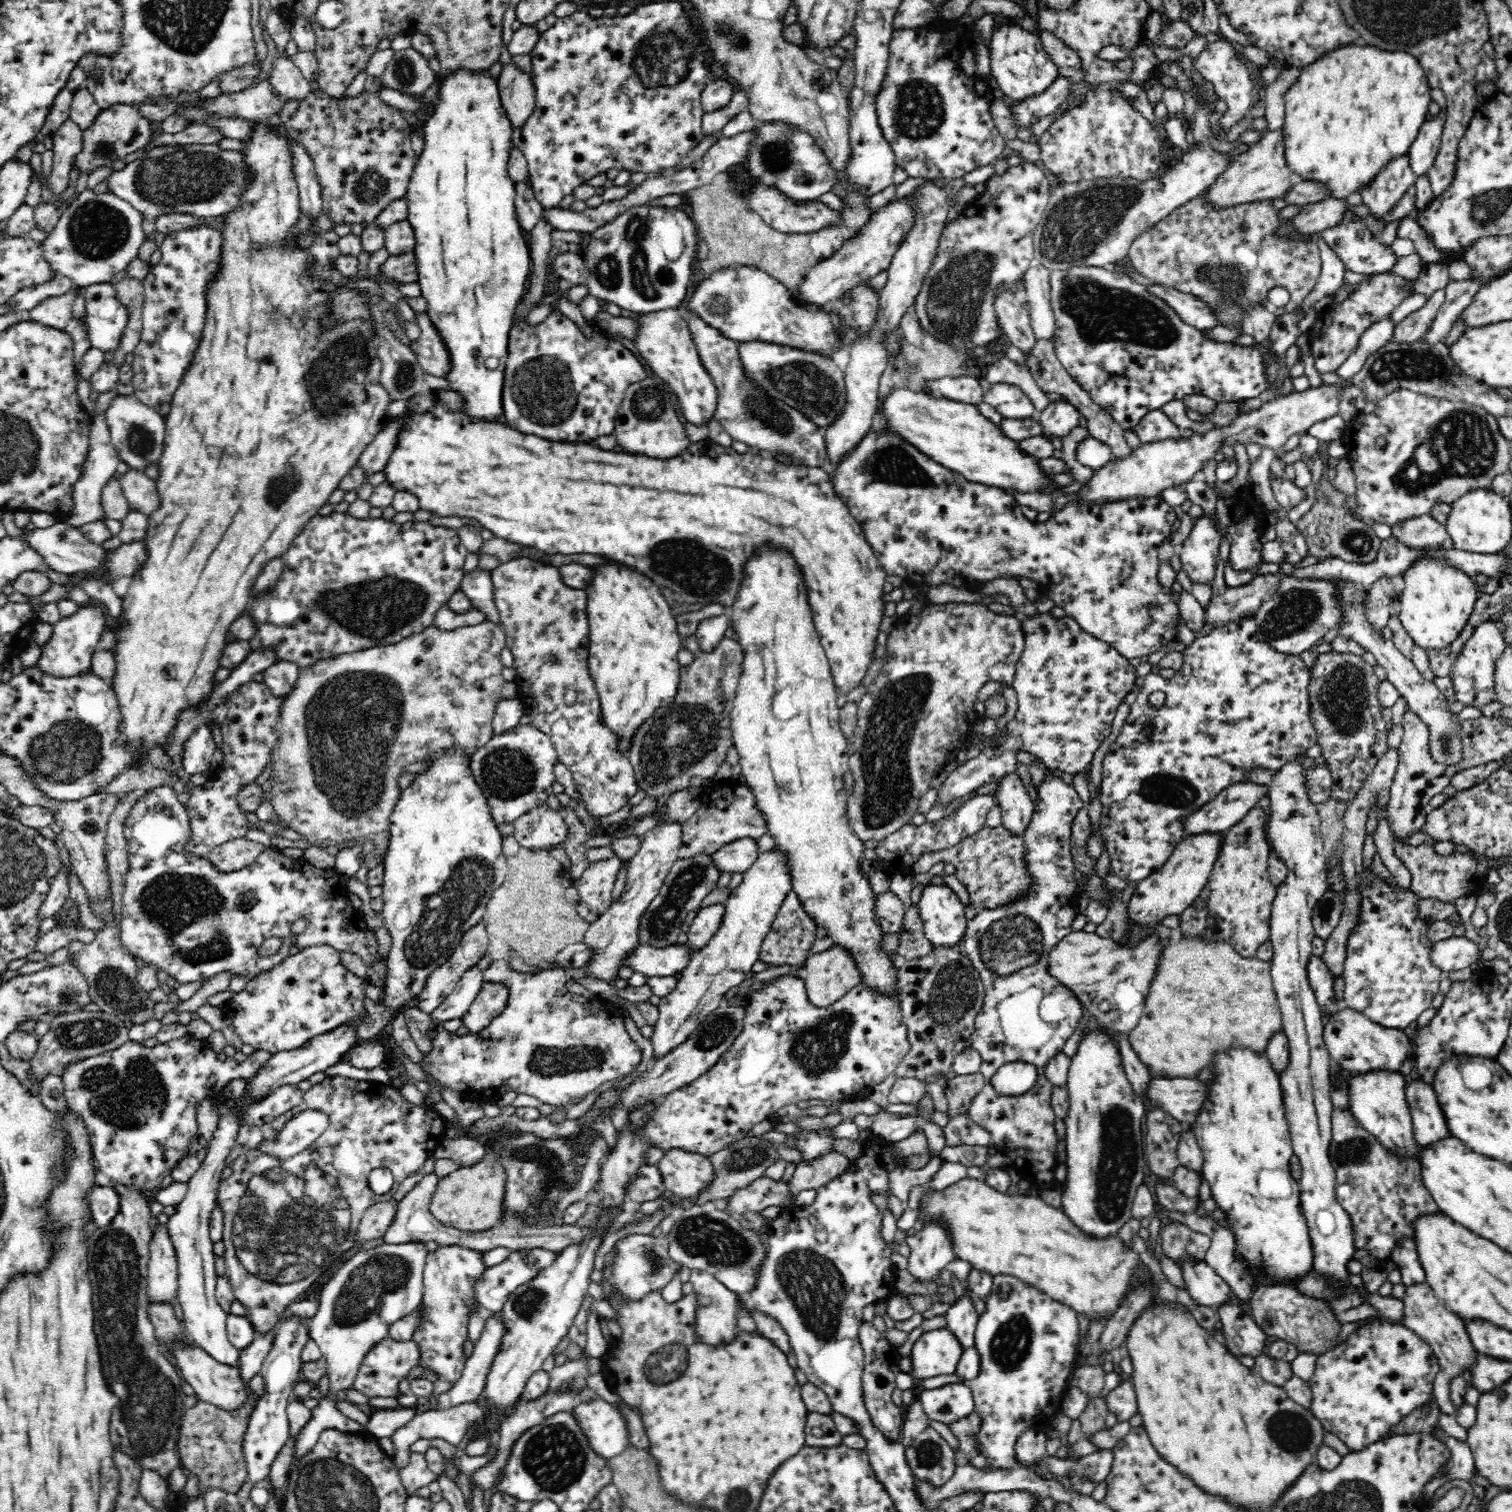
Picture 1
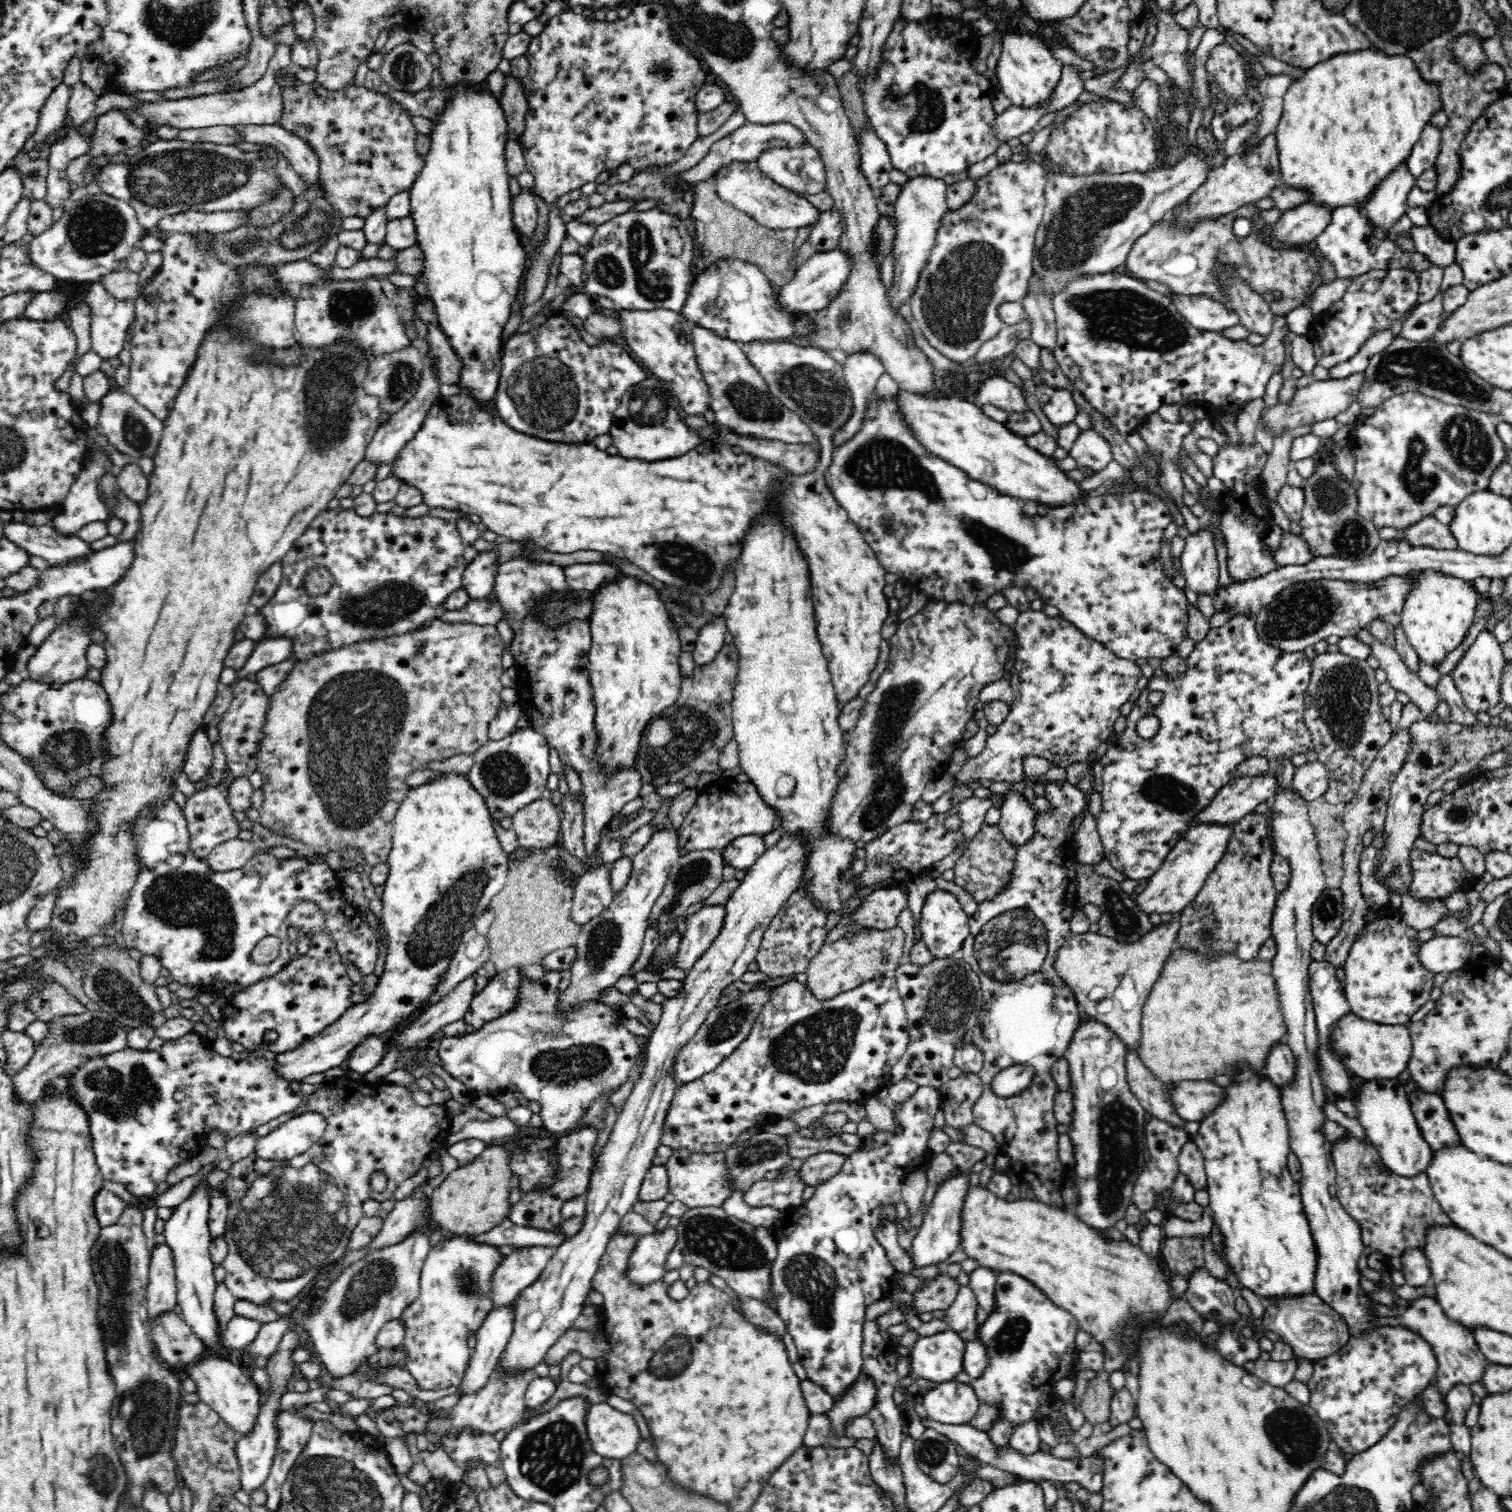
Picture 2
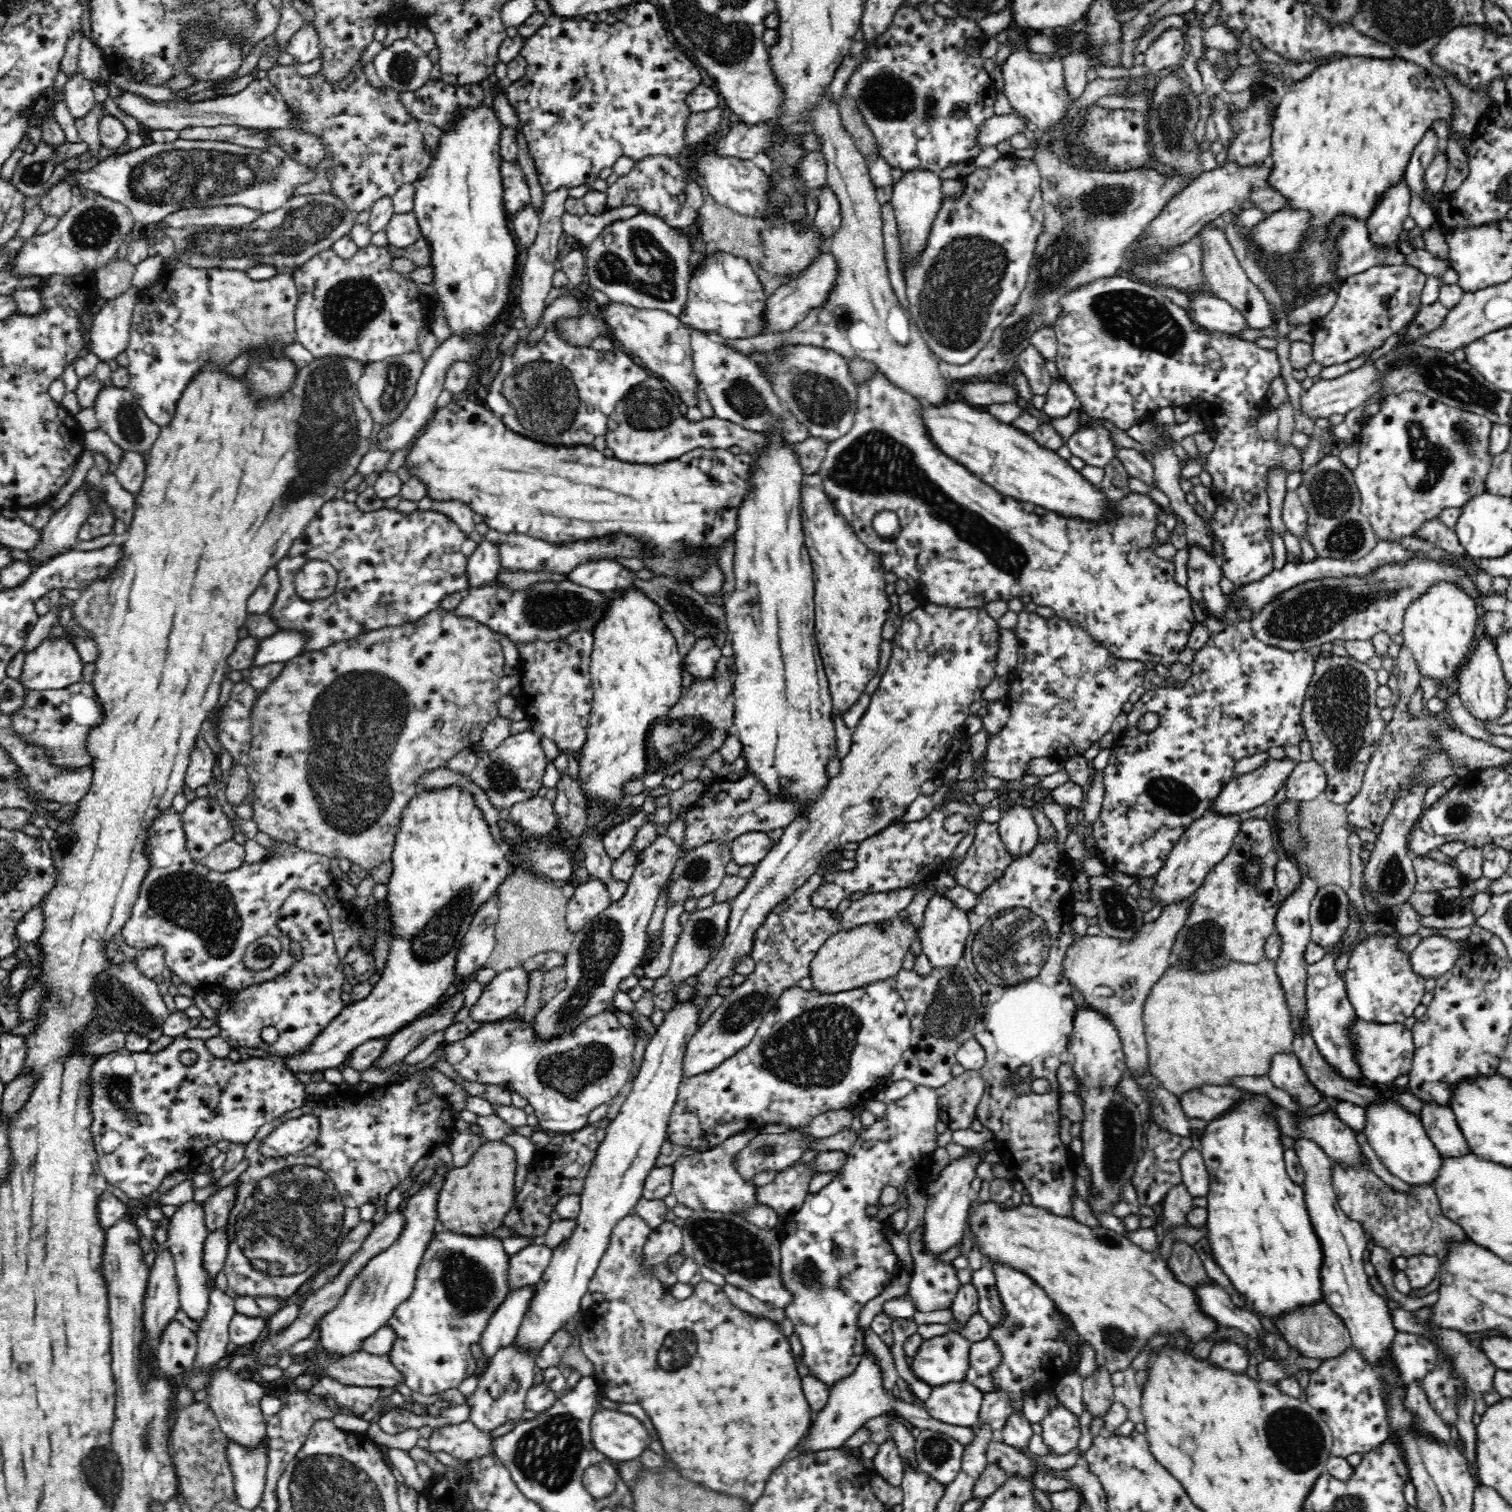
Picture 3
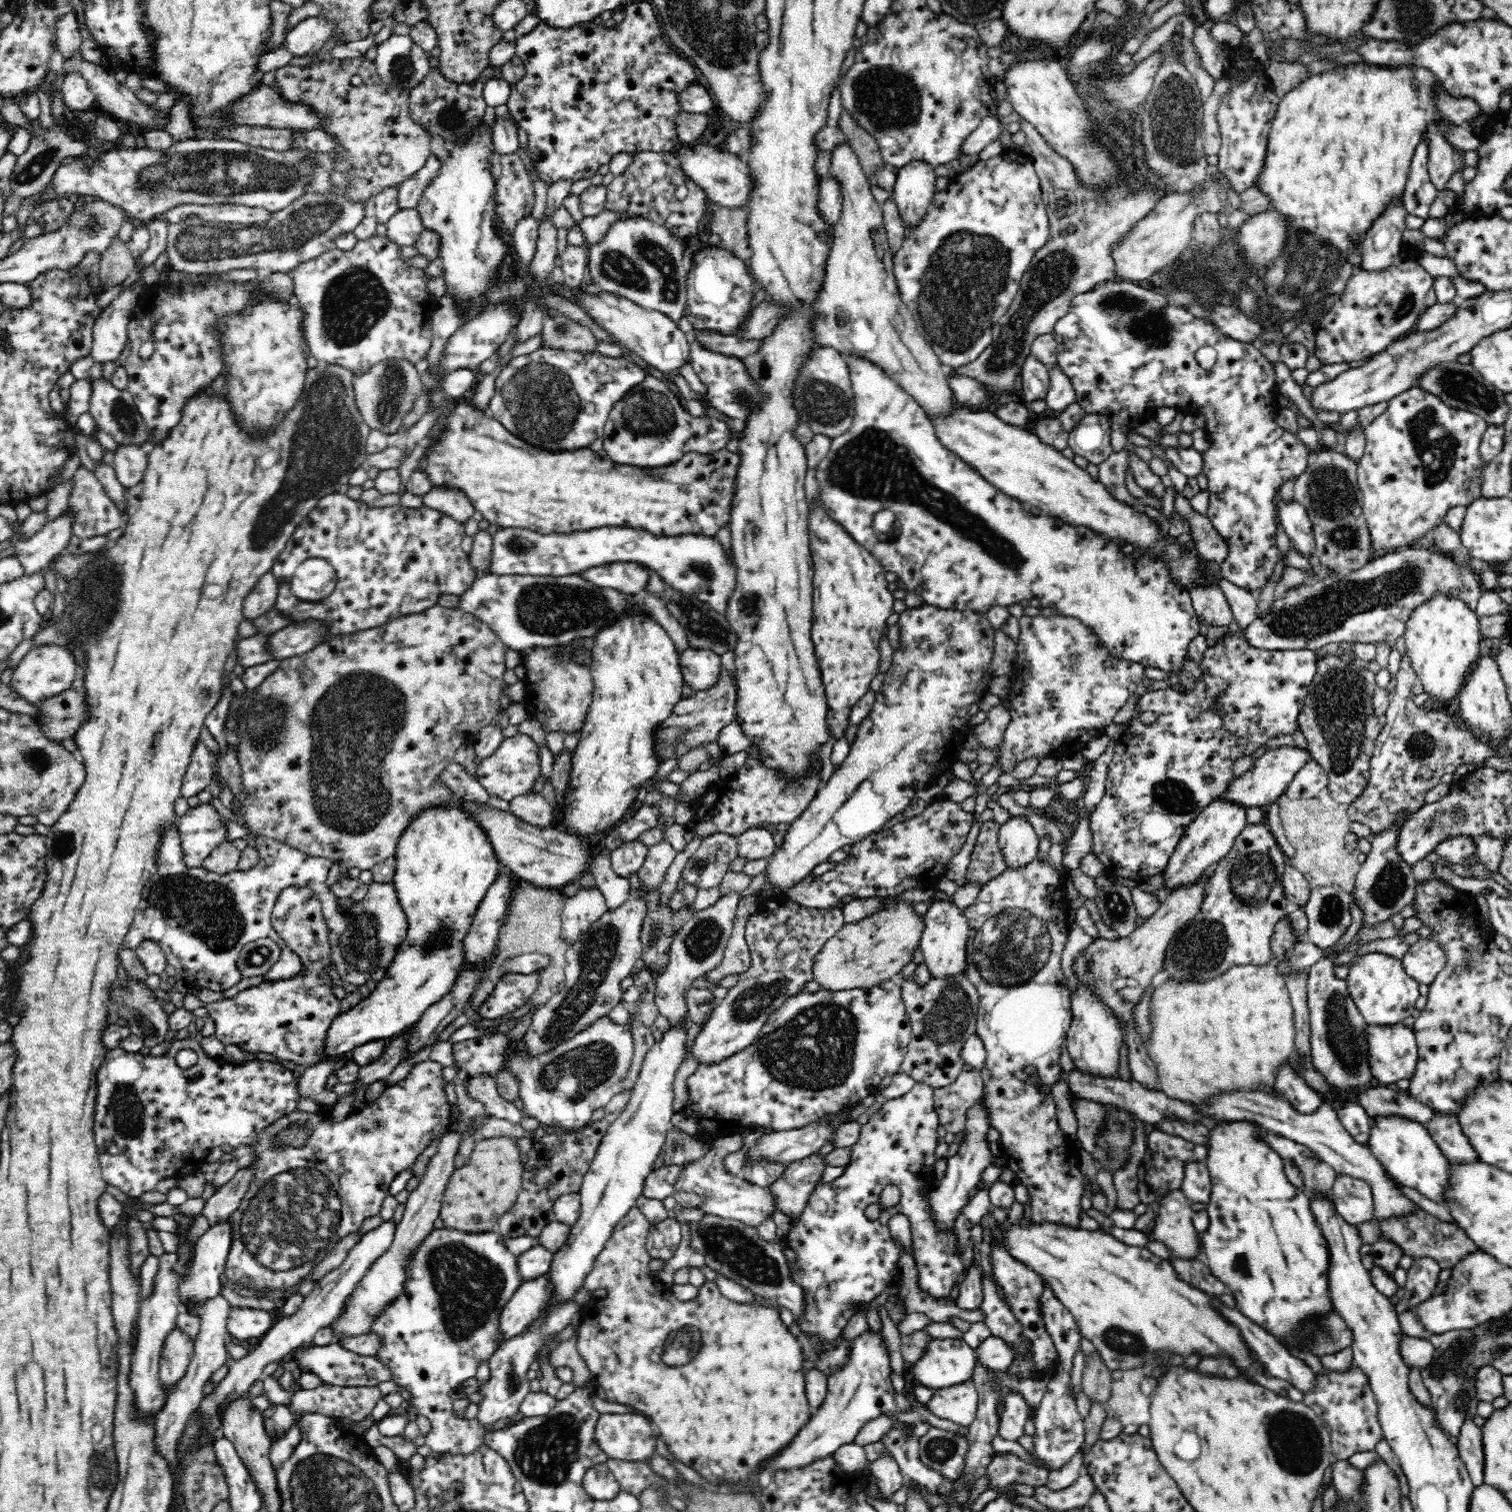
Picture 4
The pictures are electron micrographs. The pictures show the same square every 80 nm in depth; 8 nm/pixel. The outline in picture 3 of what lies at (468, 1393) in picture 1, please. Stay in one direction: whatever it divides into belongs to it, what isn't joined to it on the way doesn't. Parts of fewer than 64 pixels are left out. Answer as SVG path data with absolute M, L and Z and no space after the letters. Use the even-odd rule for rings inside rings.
M534 1284L509 1292L506 1300L493 1314L486 1330L481 1334L479 1345L486 1358L492 1358L496 1350L513 1343L534 1294Z

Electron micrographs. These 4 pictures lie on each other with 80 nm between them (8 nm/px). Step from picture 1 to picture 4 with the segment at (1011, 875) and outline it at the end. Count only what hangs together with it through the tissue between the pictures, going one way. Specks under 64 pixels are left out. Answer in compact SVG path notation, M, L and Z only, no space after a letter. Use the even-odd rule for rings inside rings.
M994 820L983 821L967 868L966 881L969 884L984 886L1007 869L999 845L1000 827L1001 824Z

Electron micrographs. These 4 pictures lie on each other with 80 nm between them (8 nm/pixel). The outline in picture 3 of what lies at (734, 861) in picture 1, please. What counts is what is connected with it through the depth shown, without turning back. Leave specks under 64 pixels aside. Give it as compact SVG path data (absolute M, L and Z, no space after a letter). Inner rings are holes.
M746 832L731 842L732 858L740 866L759 863L775 843L770 833Z

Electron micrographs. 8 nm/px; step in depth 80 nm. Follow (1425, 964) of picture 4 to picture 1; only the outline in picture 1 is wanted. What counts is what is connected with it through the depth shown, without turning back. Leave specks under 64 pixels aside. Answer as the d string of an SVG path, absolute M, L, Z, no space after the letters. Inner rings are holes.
M1450 937L1432 942L1433 966L1442 972L1458 971L1478 962L1479 946L1465 937Z

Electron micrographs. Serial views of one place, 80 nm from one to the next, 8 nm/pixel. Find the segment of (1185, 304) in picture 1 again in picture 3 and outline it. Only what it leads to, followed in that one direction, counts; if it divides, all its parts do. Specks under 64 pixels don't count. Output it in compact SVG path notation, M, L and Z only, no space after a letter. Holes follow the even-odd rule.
M1203 289L1191 295L1193 321L1208 330L1228 333L1239 337L1243 330L1250 329L1243 314L1227 300L1216 297L1210 290Z

